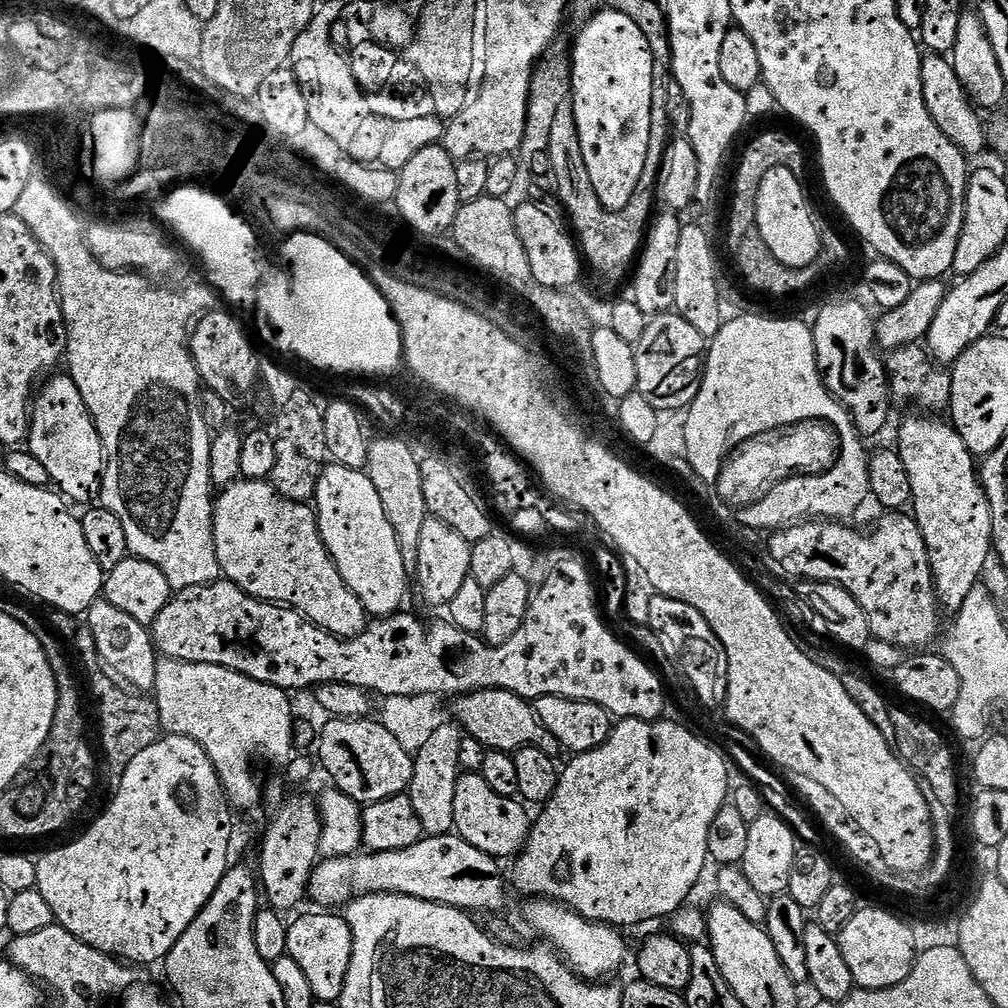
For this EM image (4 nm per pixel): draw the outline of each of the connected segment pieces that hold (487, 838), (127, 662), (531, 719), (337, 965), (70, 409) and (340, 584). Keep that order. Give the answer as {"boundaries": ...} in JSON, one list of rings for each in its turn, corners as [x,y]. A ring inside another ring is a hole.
{"boundaries":[[[[465,771],[458,778],[454,790],[454,832],[486,854],[497,858],[515,857],[528,842],[530,816],[528,820],[527,810],[519,799],[494,794],[479,772]]],[[[103,598],[93,602],[92,607],[88,609],[86,622],[94,632],[94,642],[100,652],[101,661],[117,677],[120,675],[126,683],[133,684],[131,686],[133,689],[144,694],[151,693],[155,689],[158,675],[158,669],[156,669],[158,653],[155,644],[152,643],[151,631],[134,618],[130,618],[130,614],[122,614],[118,606],[114,606]]],[[[488,688],[484,692],[461,695],[455,704],[455,723],[459,724],[467,735],[484,744],[488,750],[513,754],[522,747],[534,746],[541,748],[553,758],[561,755],[562,749],[558,738],[554,738],[554,734],[550,734],[550,730],[542,726],[542,722],[536,716],[535,707],[521,696],[515,696],[501,688]]],[[[316,910],[313,916],[300,916],[288,924],[288,955],[302,966],[317,1001],[339,1001],[352,962],[352,931],[343,915]]],[[[49,375],[35,393],[26,448],[38,458],[38,462],[42,462],[42,466],[46,466],[52,484],[73,505],[88,506],[99,501],[100,488],[104,485],[104,443],[82,398],[82,390],[78,390],[71,375],[56,375]]],[[[239,479],[215,497],[212,533],[220,571],[258,600],[295,608],[335,636],[359,636],[370,623],[362,602],[338,574],[320,537],[313,505],[286,498],[268,480]]]]}

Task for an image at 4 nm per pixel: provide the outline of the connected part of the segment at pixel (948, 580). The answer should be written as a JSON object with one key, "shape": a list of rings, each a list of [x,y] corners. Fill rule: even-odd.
{"shape":[[[922,415],[924,416],[908,416],[901,422],[898,451],[906,466],[906,474],[910,474],[910,508],[913,508],[911,511],[914,519],[926,542],[937,599],[941,609],[948,611],[949,608],[950,613],[956,614],[969,597],[970,590],[981,583],[986,556],[994,550],[990,502],[984,493],[983,484],[980,483],[977,461],[966,442],[962,442],[958,430],[947,419],[939,420],[939,415]]]}

